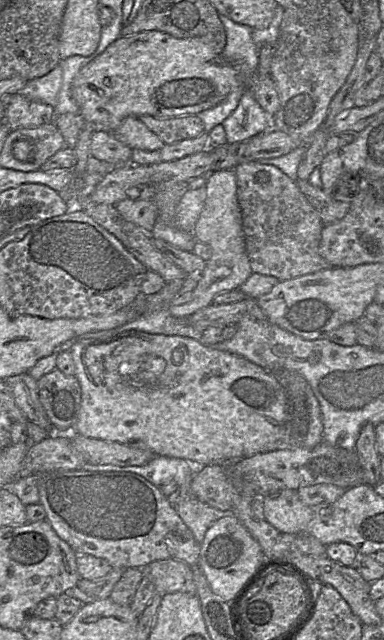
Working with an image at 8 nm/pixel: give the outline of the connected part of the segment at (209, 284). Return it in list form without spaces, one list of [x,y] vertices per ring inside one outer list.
[[[234,169],[216,170],[206,183],[206,198],[203,209],[194,226],[193,234],[211,248],[211,257],[199,276],[197,287],[175,297],[175,308],[169,309],[178,318],[187,318],[198,310],[213,303],[216,295],[238,289],[253,273],[245,244],[242,227],[242,213],[237,200],[237,181]]]

